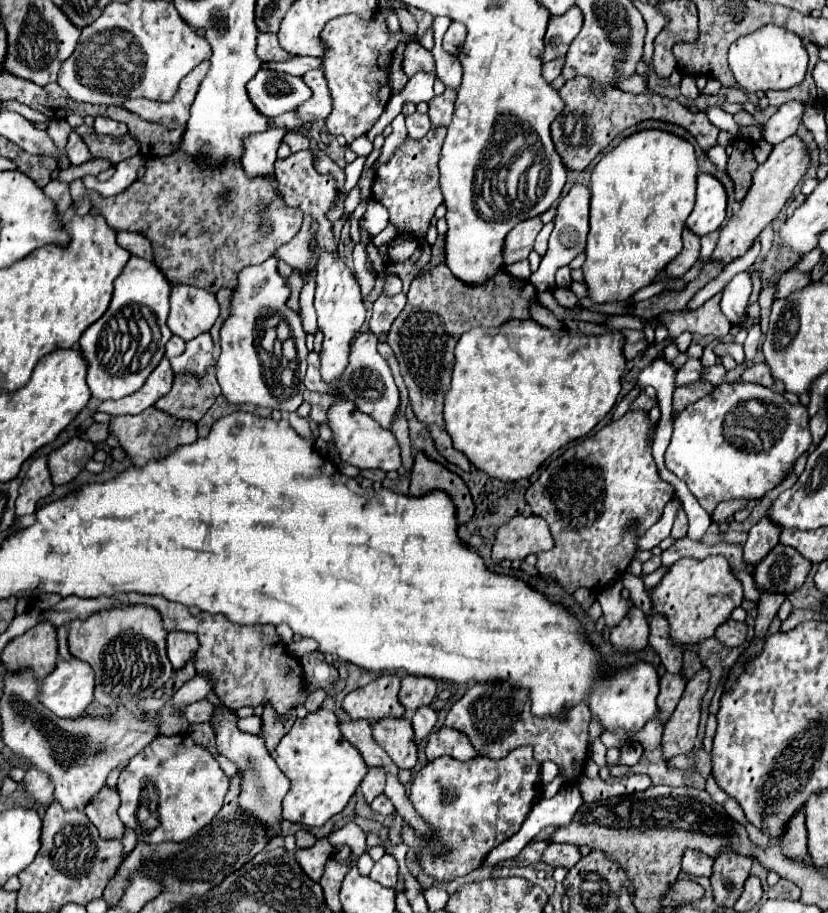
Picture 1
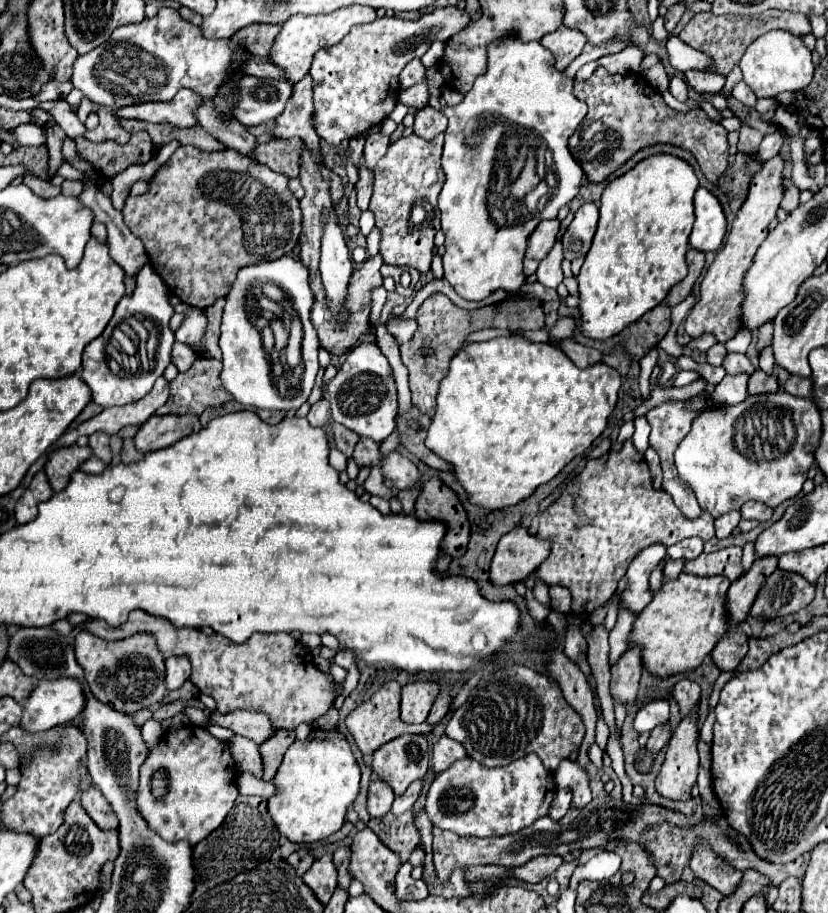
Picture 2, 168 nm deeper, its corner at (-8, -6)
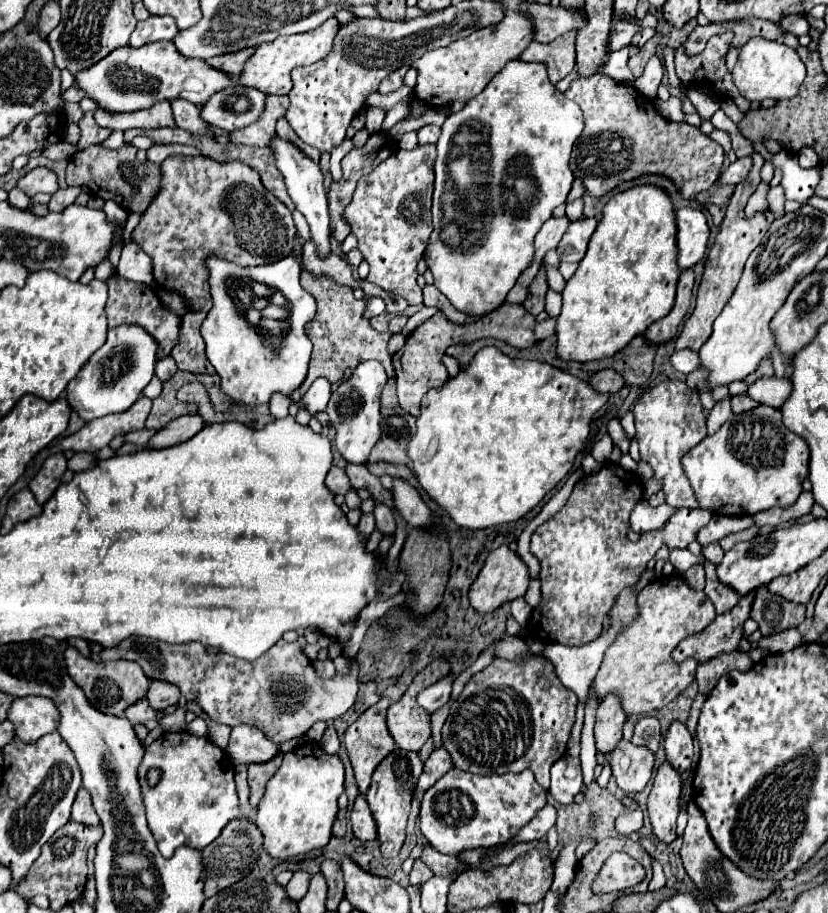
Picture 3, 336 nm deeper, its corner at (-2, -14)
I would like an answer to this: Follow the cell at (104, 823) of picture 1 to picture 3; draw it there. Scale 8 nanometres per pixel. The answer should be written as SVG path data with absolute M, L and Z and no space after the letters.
M80 788L76 794L74 806L72 806L72 820L86 826L100 826L100 818L92 806L92 798L84 788Z

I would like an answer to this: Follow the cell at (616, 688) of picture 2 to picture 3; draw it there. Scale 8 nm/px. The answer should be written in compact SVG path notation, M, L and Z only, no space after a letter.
M608 694L608 698L602 700L598 714L596 714L596 750L598 752L610 752L616 748L616 744L622 740L622 726L626 722L624 710L620 710L620 702L616 694Z

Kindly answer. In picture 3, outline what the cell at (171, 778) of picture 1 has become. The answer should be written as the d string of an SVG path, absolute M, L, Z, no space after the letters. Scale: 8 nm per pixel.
M170 732L164 736L176 736L176 740L158 738L152 742L138 768L138 778L150 832L164 858L170 858L180 846L196 850L208 846L232 818L240 816L240 808L234 788L234 766L228 754L206 736L188 732Z

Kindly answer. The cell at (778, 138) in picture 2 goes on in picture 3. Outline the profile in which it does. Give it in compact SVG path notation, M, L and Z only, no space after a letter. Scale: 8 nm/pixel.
M746 156L746 158L738 158L736 162L732 162L720 176L720 182L722 184L738 184L742 182L746 176L748 176L748 170L752 168L752 158Z

